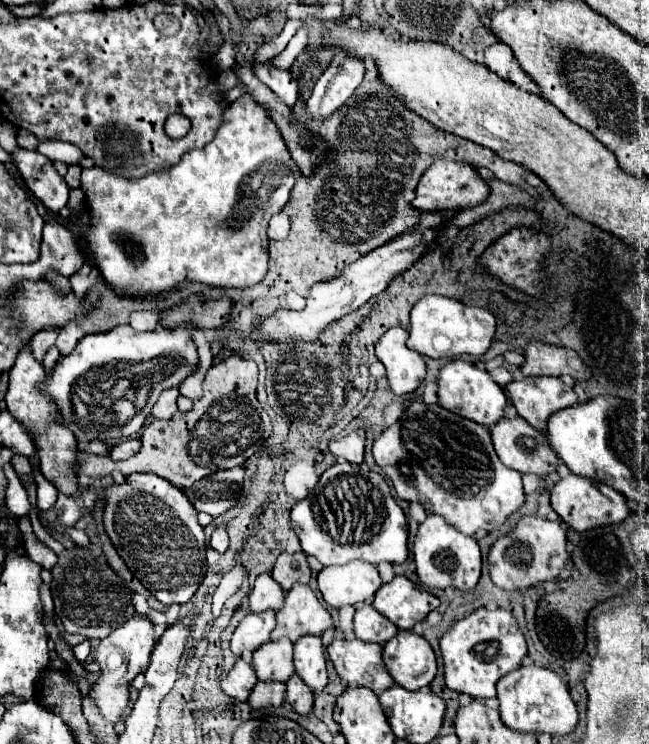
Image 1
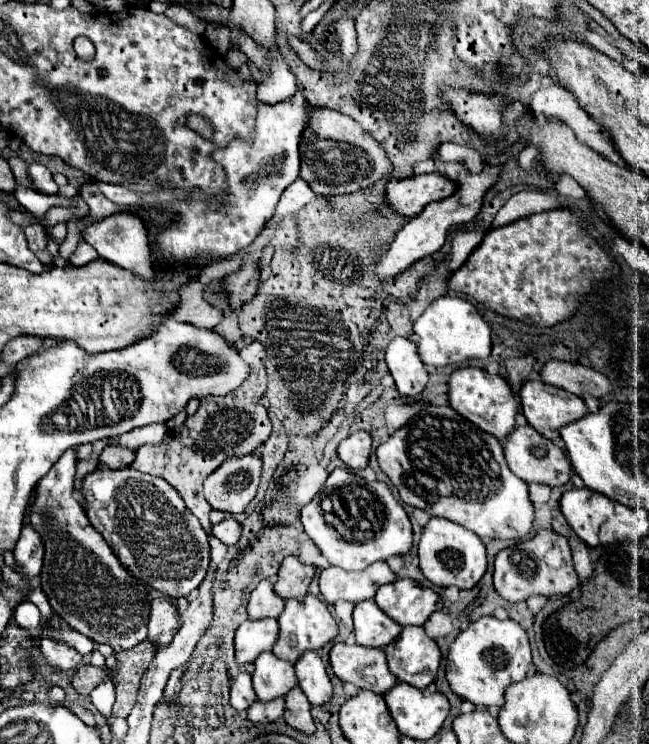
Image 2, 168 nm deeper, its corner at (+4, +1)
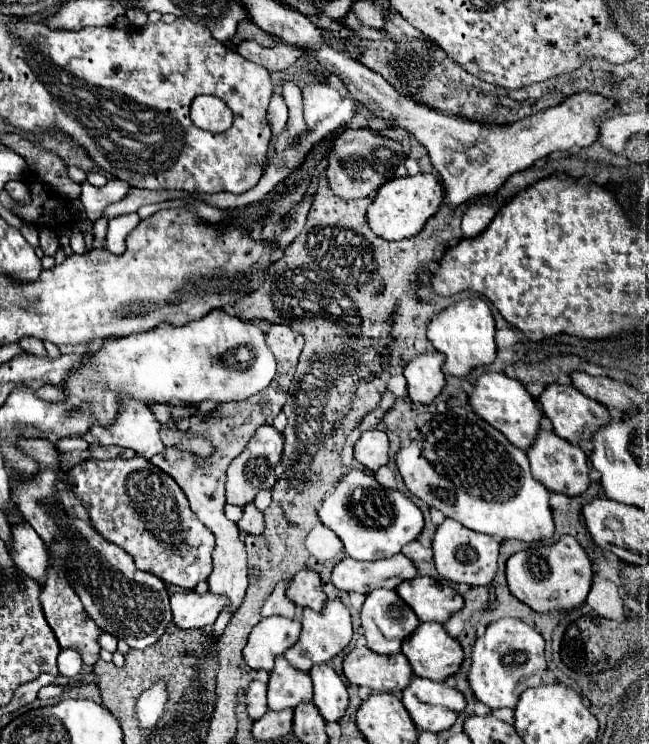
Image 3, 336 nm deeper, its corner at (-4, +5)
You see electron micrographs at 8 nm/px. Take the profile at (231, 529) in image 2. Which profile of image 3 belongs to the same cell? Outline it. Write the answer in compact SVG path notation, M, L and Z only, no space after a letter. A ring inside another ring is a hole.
M246 504L244 510L242 510L242 518L236 522L236 526L246 532L246 534L262 534L264 530L264 518L262 518L262 512L254 506L254 504Z

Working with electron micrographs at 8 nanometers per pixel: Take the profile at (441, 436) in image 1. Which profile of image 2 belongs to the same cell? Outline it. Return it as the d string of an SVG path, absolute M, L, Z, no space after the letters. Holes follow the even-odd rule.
M430 406L416 414L404 428L396 430L386 444L376 448L380 468L386 472L390 482L398 488L400 498L426 510L430 516L452 520L480 538L502 538L518 540L524 538L534 522L534 508L528 498L528 484L512 474L504 460L502 444L492 434L480 430L470 420L460 416L450 406Z

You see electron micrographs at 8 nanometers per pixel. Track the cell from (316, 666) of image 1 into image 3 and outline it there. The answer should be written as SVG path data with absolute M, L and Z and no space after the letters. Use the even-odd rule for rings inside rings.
M316 664L310 670L314 682L314 704L324 720L338 720L348 706L348 692L340 676L328 664Z

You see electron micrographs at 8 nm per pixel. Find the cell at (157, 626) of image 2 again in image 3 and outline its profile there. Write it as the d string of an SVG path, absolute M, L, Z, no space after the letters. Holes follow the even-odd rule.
M178 592L170 596L172 606L172 622L182 628L204 628L208 624L214 624L218 618L218 612L226 604L226 598L214 596L210 592L198 596L196 592Z

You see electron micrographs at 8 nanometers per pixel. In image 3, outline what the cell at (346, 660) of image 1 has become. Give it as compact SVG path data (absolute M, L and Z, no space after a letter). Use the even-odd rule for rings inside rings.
M368 646L352 648L344 658L344 676L356 686L368 686L374 692L400 694L412 680L412 668L402 652L382 656Z

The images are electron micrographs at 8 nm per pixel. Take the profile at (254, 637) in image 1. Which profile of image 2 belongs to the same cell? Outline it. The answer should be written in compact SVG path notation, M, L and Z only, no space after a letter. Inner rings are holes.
M246 620L236 630L236 662L254 662L262 652L272 652L278 640L278 622L270 620Z

